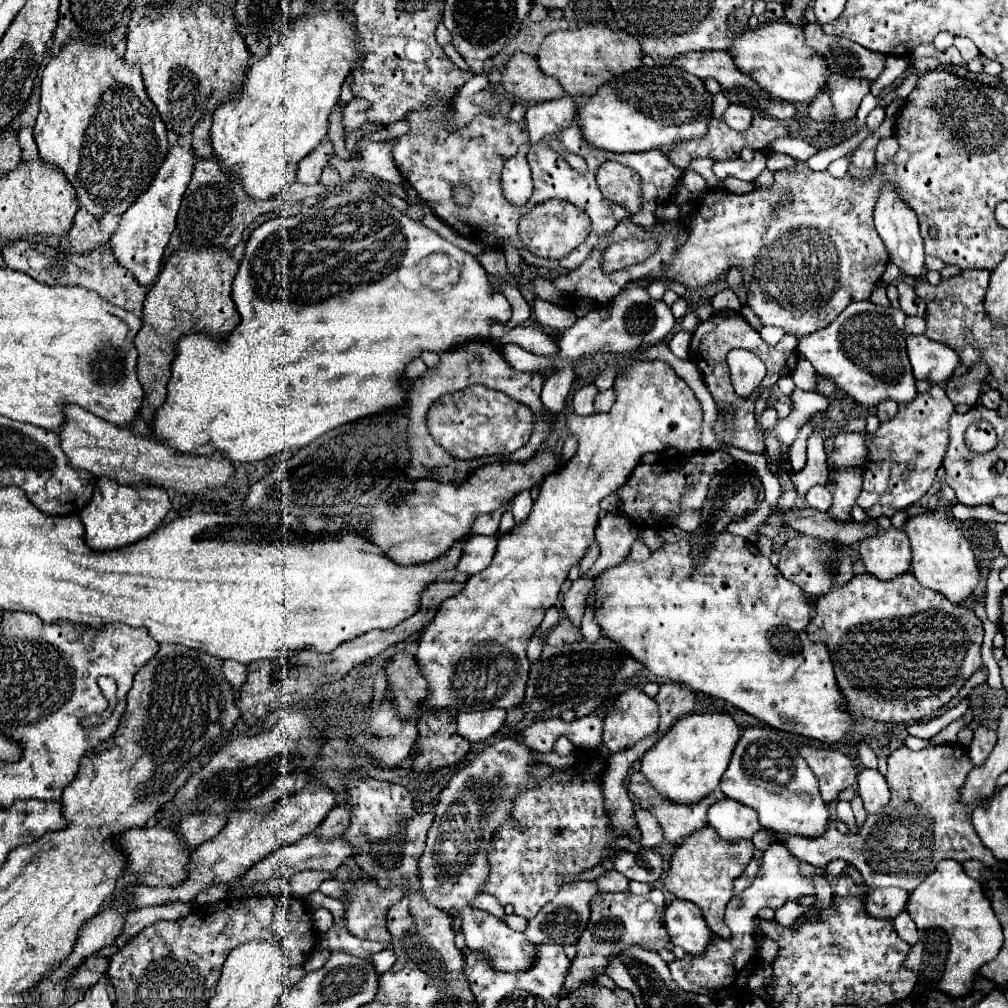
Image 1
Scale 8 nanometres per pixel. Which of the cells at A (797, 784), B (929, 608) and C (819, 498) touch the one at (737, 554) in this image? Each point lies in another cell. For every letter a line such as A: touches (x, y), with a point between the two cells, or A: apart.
A: touches (773, 727)
B: touches (832, 664)
C: apart

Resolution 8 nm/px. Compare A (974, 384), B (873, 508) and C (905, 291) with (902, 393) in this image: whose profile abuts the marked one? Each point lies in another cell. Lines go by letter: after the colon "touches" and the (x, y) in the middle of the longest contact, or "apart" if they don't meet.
A: apart
B: touches (909, 401)
C: touches (903, 311)

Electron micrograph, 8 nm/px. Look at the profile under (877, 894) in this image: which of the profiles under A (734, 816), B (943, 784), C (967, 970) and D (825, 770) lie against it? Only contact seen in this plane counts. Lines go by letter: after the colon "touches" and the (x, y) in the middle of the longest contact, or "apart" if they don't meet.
A: apart
B: touches (890, 886)
C: touches (906, 901)
D: apart

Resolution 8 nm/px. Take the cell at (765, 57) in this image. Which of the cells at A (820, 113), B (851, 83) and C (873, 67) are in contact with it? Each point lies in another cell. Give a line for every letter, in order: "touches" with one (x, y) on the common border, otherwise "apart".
A: touches (816, 95)
B: touches (826, 80)
C: touches (815, 50)

